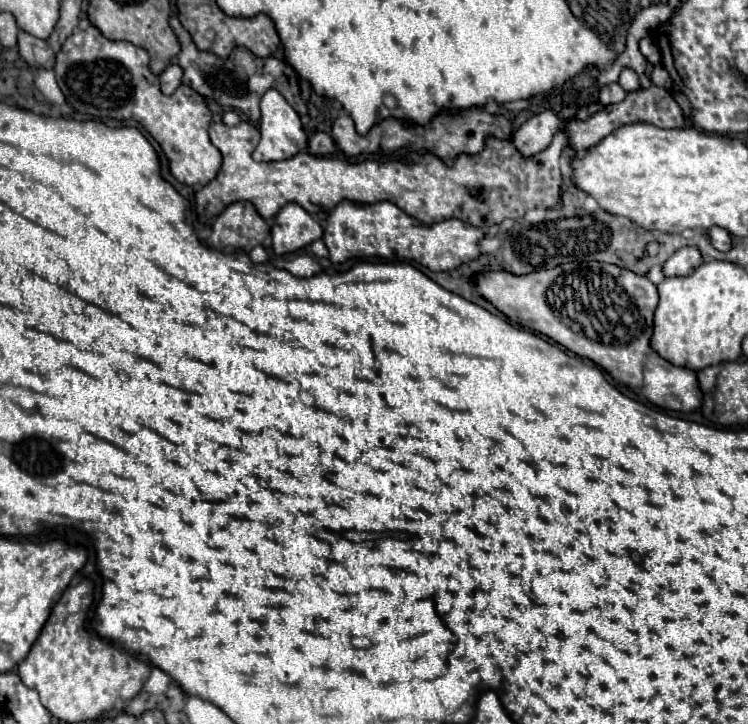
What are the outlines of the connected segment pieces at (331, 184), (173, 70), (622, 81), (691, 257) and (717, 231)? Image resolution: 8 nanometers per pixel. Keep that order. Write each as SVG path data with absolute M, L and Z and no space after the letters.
M218 122L210 126L210 140L222 152L224 162L218 176L196 192L196 212L200 222L208 222L228 204L250 200L258 214L264 220L270 220L288 202L296 202L300 206L310 202L324 210L332 210L340 200L362 204L388 200L424 224L458 218L472 226L490 228L506 218L522 218L530 208L554 208L558 204L562 184L558 160L568 138L566 126L562 124L546 150L526 158L510 140L486 136L482 152L460 154L452 166L428 150L410 152L404 160L388 162L344 162L338 158L312 156L308 152L298 152L296 156L280 162L256 162L252 152L260 139L259 129L250 122L240 122L232 128Z
M170 64L160 74L160 84L162 84L164 94L174 94L174 90L182 84L182 68L178 64Z
M622 68L620 78L618 78L618 84L620 84L626 92L632 92L632 90L638 90L638 88L640 88L638 74L636 74L632 68Z
M684 246L676 250L664 264L666 276L688 276L704 262L700 250L696 246Z
M710 226L710 242L712 242L712 246L716 248L716 250L722 250L722 252L726 252L726 250L730 250L730 246L732 246L732 236L724 230L724 228L720 228L720 226Z

